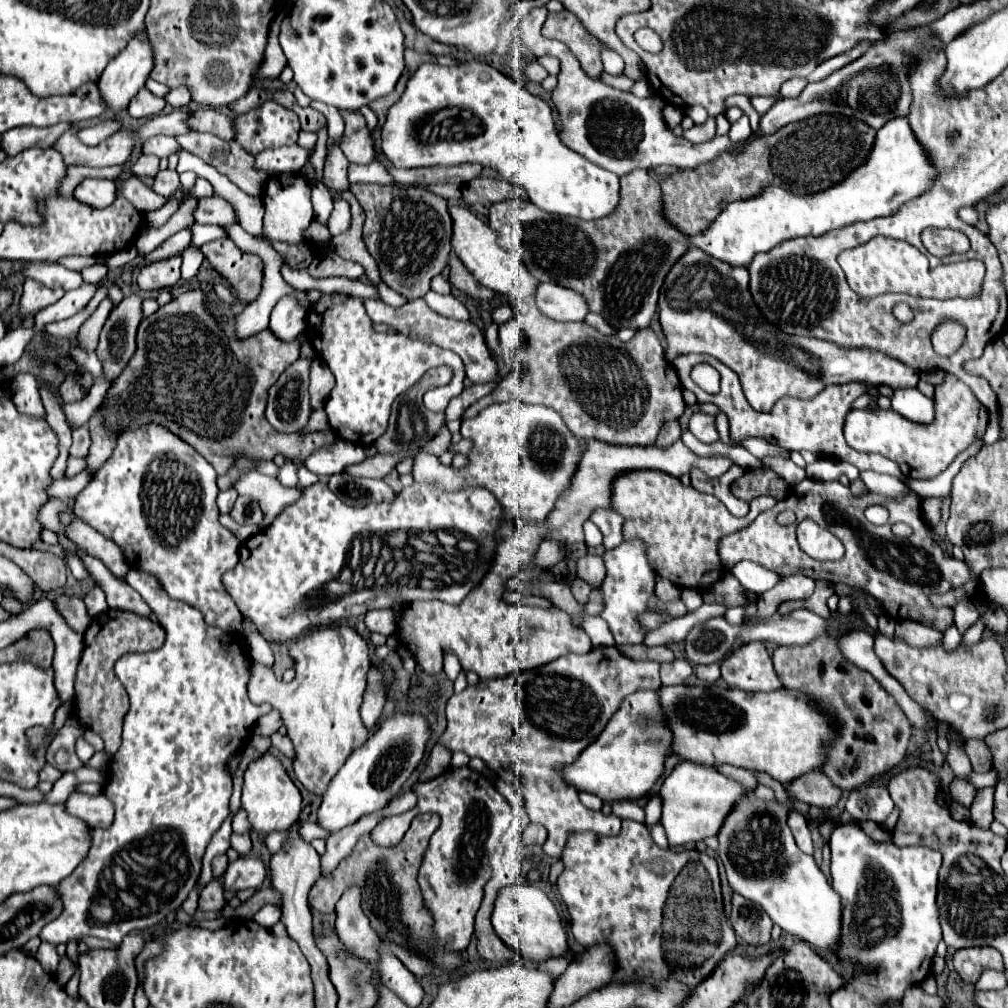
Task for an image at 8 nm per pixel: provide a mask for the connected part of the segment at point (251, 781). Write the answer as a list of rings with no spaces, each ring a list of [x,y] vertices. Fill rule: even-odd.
[[[265,752],[261,760],[249,764],[249,768],[245,770],[241,802],[243,802],[243,808],[245,808],[245,812],[249,816],[251,828],[257,834],[267,836],[271,832],[287,830],[299,820],[303,798],[301,798],[299,788],[291,782],[287,772],[283,770],[281,762],[277,758],[273,758],[269,752]]]

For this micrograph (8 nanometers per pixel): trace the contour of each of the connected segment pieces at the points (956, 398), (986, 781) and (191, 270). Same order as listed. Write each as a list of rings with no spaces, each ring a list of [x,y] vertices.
[[[953,374],[935,388],[935,422],[917,426],[893,410],[851,410],[845,418],[844,435],[849,446],[859,452],[878,452],[899,464],[905,478],[929,480],[941,474],[977,436],[985,432],[987,410],[977,402],[969,386],[961,384]]]
[[[991,769],[985,774],[972,771],[969,775],[968,782],[971,783],[976,789],[994,787],[998,783],[997,771],[995,769]]]
[[[189,246],[183,250],[181,254],[183,258],[183,264],[181,264],[181,280],[193,280],[199,272],[199,266],[203,262],[203,254],[199,248],[195,246]]]

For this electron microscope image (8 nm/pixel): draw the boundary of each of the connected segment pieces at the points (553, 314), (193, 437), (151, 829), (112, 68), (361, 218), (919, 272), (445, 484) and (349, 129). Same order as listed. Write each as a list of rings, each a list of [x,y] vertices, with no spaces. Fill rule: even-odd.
[[[539,284],[535,294],[539,310],[557,322],[583,322],[589,306],[581,294],[557,284]]]
[[[201,290],[185,292],[141,322],[137,330],[137,352],[125,366],[123,374],[107,390],[107,396],[103,400],[103,416],[111,430],[117,428],[119,432],[125,432],[135,424],[143,426],[147,422],[167,426],[173,434],[191,444],[205,460],[209,460],[219,476],[235,466],[237,456],[245,456],[251,460],[273,460],[275,454],[285,454],[289,460],[303,462],[317,448],[333,444],[337,440],[337,434],[333,430],[313,432],[307,436],[281,434],[273,430],[273,426],[269,426],[265,418],[269,386],[277,382],[283,370],[299,358],[303,340],[305,334],[301,332],[293,342],[281,342],[269,328],[241,342],[229,340],[215,318],[209,314]]]
[[[133,568],[127,574],[127,584],[131,588],[135,588],[141,594],[141,598],[149,604],[149,608],[157,616],[159,624],[165,628],[167,638],[165,638],[165,644],[159,650],[147,652],[147,654],[129,654],[129,656],[123,656],[115,664],[115,672],[117,672],[119,680],[123,682],[123,686],[127,688],[129,698],[131,698],[131,708],[129,708],[129,712],[125,716],[125,724],[123,724],[123,744],[121,744],[121,748],[117,750],[117,754],[111,760],[111,780],[103,788],[103,794],[115,804],[115,822],[107,830],[101,830],[101,828],[91,830],[93,844],[91,844],[91,850],[89,850],[87,858],[77,866],[77,870],[73,870],[73,874],[69,878],[65,878],[65,882],[57,884],[57,890],[61,894],[65,910],[63,910],[63,914],[57,920],[49,922],[41,930],[41,936],[39,936],[41,940],[47,940],[51,944],[67,944],[71,940],[79,942],[81,938],[95,936],[95,938],[109,940],[109,942],[119,946],[121,940],[129,932],[141,932],[141,930],[147,930],[147,928],[151,928],[155,924],[161,924],[165,918],[169,918],[175,910],[181,908],[183,900],[187,898],[187,894],[191,892],[191,888],[199,880],[201,860],[203,860],[203,854],[205,854],[205,848],[207,848],[211,836],[219,830],[223,820],[229,816],[229,798],[231,798],[231,792],[233,792],[233,788],[231,788],[231,774],[229,774],[229,760],[235,756],[235,752],[239,752],[247,744],[247,738],[251,736],[253,724],[257,722],[257,718],[261,718],[263,714],[267,714],[269,710],[272,710],[270,704],[264,703],[262,706],[258,706],[253,704],[249,700],[249,696],[247,696],[247,684],[249,684],[249,674],[251,674],[251,660],[247,656],[247,642],[245,642],[245,638],[239,638],[239,634],[231,634],[231,632],[225,632],[221,628],[209,626],[205,622],[203,614],[197,612],[193,606],[169,598],[165,594],[163,586],[157,582],[157,578],[153,578],[153,574],[145,574],[143,570]]]
[[[131,38],[99,78],[101,96],[109,112],[125,110],[129,100],[145,86],[153,70],[153,48],[149,38]]]
[[[345,190],[345,200],[351,204],[351,216],[353,216],[351,218],[351,228],[345,234],[341,234],[339,238],[333,238],[331,248],[341,258],[361,264],[369,282],[379,282],[381,278],[379,278],[379,272],[377,272],[377,264],[369,256],[369,252],[363,244],[363,238],[361,238],[361,226],[365,222],[365,212],[361,210],[361,204],[357,202],[357,198],[349,190]]]
[[[877,236],[873,238],[873,242],[841,252],[839,266],[843,268],[849,286],[861,296],[903,292],[919,298],[957,298],[957,296],[971,298],[979,294],[981,290],[979,286],[986,273],[985,264],[977,259],[941,264],[937,268],[931,268],[928,257],[921,254],[915,246],[885,236]],[[957,264],[959,264],[959,272],[957,272]]]
[[[509,400],[509,402],[505,402],[505,404],[493,404],[493,406],[485,408],[485,410],[481,410],[475,418],[463,420],[463,422],[461,422],[461,436],[473,442],[473,448],[471,448],[471,452],[467,454],[467,460],[469,460],[467,466],[463,466],[463,468],[445,466],[445,464],[441,464],[441,462],[437,460],[437,456],[433,456],[433,454],[423,454],[423,452],[421,452],[421,454],[415,456],[413,480],[415,480],[415,482],[421,482],[421,484],[429,484],[429,486],[433,486],[433,488],[437,488],[437,490],[445,490],[445,492],[467,490],[467,488],[475,488],[475,486],[477,486],[477,488],[487,488],[487,490],[497,498],[497,502],[499,502],[501,508],[503,508],[503,518],[501,518],[501,522],[513,520],[513,522],[519,522],[517,526],[531,524],[531,522],[545,522],[545,520],[547,520],[547,516],[549,516],[549,512],[553,510],[557,498],[569,488],[571,478],[573,478],[573,474],[577,472],[579,460],[581,460],[581,456],[583,456],[583,452],[585,452],[585,442],[581,442],[581,438],[577,438],[577,436],[565,426],[565,422],[563,422],[563,418],[557,414],[557,410],[553,410],[553,408],[549,408],[549,406],[541,406],[541,404],[523,404],[523,402],[519,402],[519,400]]]
[[[339,110],[343,120],[345,120],[345,134],[343,142],[339,148],[347,156],[349,162],[355,164],[369,164],[375,158],[373,152],[373,140],[369,130],[365,128],[365,120],[359,112],[349,112],[349,110]]]

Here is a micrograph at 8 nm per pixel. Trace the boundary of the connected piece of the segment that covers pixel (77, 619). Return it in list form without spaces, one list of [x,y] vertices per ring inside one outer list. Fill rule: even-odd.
[[[61,594],[59,598],[55,598],[55,604],[57,604],[59,612],[63,614],[65,622],[67,622],[75,632],[83,634],[83,632],[89,628],[91,618],[89,618],[89,614],[85,612],[85,604],[81,604],[81,598],[79,598],[79,596],[67,598],[67,596]]]

